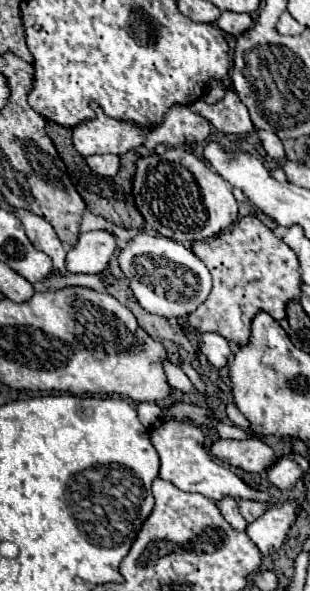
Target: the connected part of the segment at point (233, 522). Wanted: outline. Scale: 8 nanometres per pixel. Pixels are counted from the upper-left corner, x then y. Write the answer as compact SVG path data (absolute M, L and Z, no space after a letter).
M222 498L222 500L218 502L218 508L220 508L224 520L226 520L234 530L238 530L238 532L244 532L244 530L246 530L246 520L240 516L234 498Z

